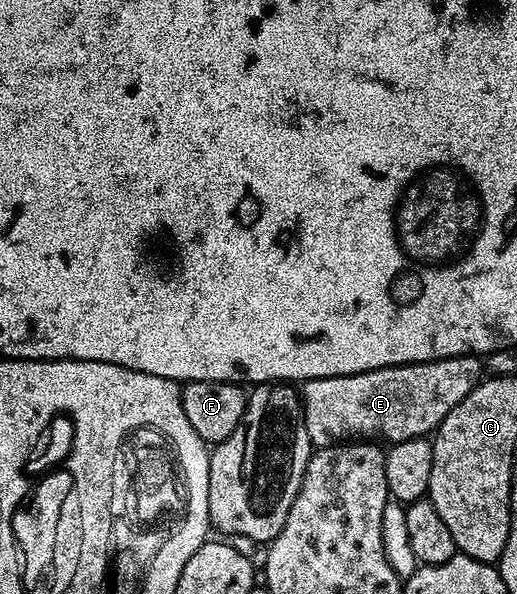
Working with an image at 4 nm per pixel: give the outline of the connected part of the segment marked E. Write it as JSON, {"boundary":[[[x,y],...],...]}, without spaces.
{"boundary":[[[465,355],[463,357],[442,357],[438,361],[422,361],[410,365],[393,365],[390,369],[371,369],[365,373],[355,373],[349,377],[316,377],[312,381],[305,381],[302,385],[302,404],[304,406],[304,422],[306,423],[306,431],[308,439],[313,446],[323,447],[333,443],[344,443],[349,439],[380,439],[376,437],[385,437],[388,443],[397,441],[405,441],[406,439],[414,439],[415,437],[428,437],[442,423],[442,419],[446,419],[446,415],[458,403],[462,403],[462,399],[466,399],[466,395],[470,395],[470,391],[474,386],[479,385],[482,380],[482,361],[479,356]]]}

